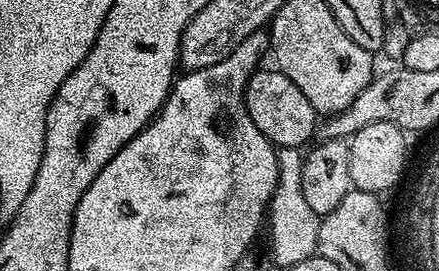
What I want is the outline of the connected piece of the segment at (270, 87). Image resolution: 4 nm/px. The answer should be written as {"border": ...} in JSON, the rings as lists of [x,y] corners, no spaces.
{"border":[[[259,68],[250,76],[246,85],[246,110],[252,115],[252,123],[260,127],[267,141],[275,147],[292,147],[301,150],[303,144],[316,133],[316,114],[308,95],[288,79],[288,75],[279,73],[277,68]]]}

